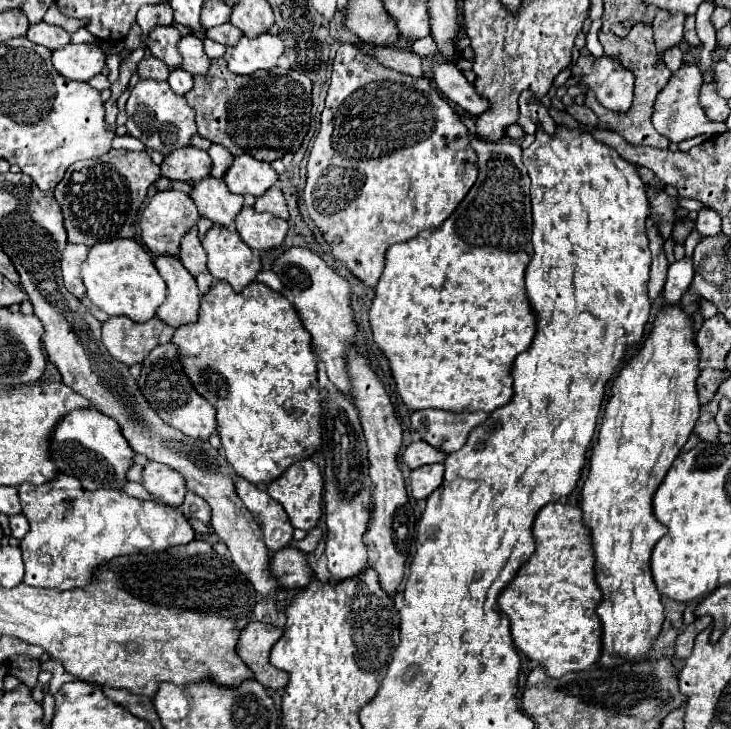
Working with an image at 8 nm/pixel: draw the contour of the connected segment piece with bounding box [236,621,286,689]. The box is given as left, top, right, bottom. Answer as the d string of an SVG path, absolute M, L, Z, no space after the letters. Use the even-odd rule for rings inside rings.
M254 621L242 629L236 645L238 657L254 671L256 681L272 689L286 687L286 673L280 669L274 669L268 661L268 653L272 645L280 639L280 635L282 635L282 629Z

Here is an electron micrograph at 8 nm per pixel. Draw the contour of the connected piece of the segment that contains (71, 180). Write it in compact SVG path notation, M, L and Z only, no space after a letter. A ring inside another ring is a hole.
M110 149L106 155L74 163L64 179L56 185L54 197L64 213L64 227L70 243L92 247L100 241L118 237L134 237L138 211L146 201L148 187L160 177L160 167L146 151ZM104 161L104 163L102 163Z

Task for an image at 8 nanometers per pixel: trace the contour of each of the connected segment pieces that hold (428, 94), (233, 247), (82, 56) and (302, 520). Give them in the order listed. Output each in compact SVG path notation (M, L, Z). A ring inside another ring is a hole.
M342 45L336 51L336 57L334 57L332 79L330 79L330 87L328 87L328 95L326 95L326 107L320 115L320 131L314 139L314 145L312 145L310 157L308 157L306 187L304 187L304 193L302 193L304 205L308 209L310 219L316 223L316 227L322 231L326 243L332 247L332 255L336 259L342 259L342 263L352 271L352 275L358 277L364 285L374 287L382 269L384 269L384 253L390 245L394 245L398 241L408 241L424 229L440 227L446 221L446 217L458 207L458 203L464 199L464 195L468 193L468 189L474 185L474 181L478 177L478 165L476 165L478 159L474 157L474 153L476 151L470 147L466 125L460 121L460 117L448 105L448 101L444 97L440 97L430 87L430 81L426 77L414 79L410 75L402 75L394 69L388 69L388 67L380 65L374 57L360 53L356 45Z
M212 225L202 237L202 247L212 277L228 281L234 291L242 291L262 269L258 253L252 251L234 229L230 231L228 227Z
M68 43L56 51L52 51L54 69L74 81L90 81L104 67L106 55L96 43Z
M302 459L302 461L296 461L294 465L290 465L278 479L268 483L266 493L284 507L292 527L310 531L310 529L316 527L316 523L318 523L320 515L322 515L322 509L320 509L322 487L324 487L324 481L322 481L318 465L312 459Z

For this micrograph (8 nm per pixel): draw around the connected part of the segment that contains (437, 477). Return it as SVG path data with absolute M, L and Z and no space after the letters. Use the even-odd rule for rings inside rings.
M434 463L434 465L422 465L410 473L410 491L416 499L424 499L434 491L444 477L444 465Z

